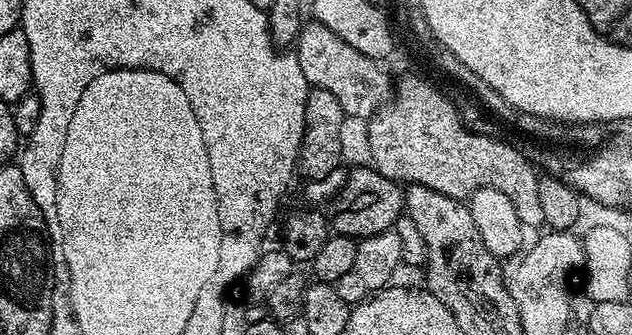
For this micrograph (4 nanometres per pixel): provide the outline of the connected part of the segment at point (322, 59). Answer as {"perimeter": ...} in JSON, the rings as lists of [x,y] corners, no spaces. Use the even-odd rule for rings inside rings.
{"perimeter":[[[316,20],[302,27],[295,43],[295,53],[310,87],[331,92],[350,119],[367,120],[392,99],[392,77],[389,78],[376,63],[378,61],[372,55],[359,52],[350,41],[336,36]]]}

